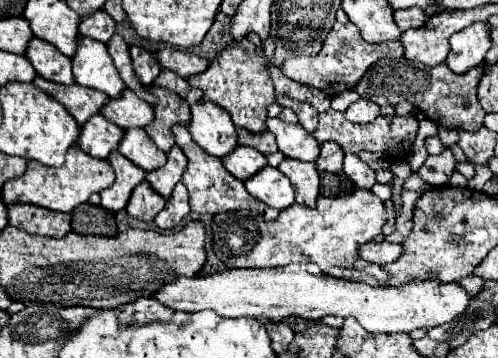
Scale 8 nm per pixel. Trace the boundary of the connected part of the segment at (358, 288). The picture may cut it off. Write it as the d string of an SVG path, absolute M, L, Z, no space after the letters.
M290 263L286 267L274 267L274 269L228 269L222 273L214 273L210 277L180 277L174 283L164 285L156 299L172 309L180 311L202 311L212 309L222 317L264 317L270 321L282 321L284 317L298 315L304 319L322 319L326 315L340 315L340 317L356 317L358 323L372 333L408 333L412 329L430 329L436 325L442 325L446 321L452 321L456 315L464 313L466 305L470 303L470 295L460 287L460 283L442 283L436 279L426 281L410 281L398 287L384 285L384 287L372 287L368 283L358 281L346 281L336 279L318 269L314 263Z

